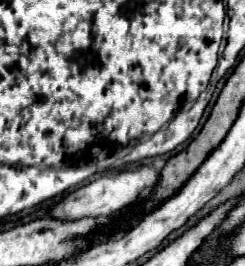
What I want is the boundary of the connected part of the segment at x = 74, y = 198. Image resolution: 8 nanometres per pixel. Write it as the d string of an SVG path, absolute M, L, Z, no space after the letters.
M140 165L130 171L118 171L112 175L104 175L100 179L76 189L68 197L64 197L50 211L50 215L56 219L80 219L80 217L110 215L112 211L118 211L118 209L130 205L132 201L136 201L136 195L140 195L140 191L152 191L152 183L156 183L156 175L160 175L160 169L156 169L154 165Z

